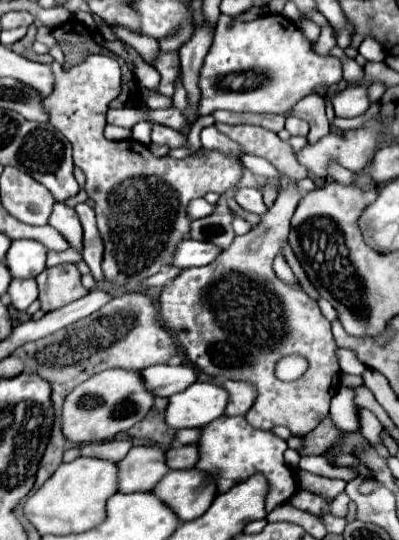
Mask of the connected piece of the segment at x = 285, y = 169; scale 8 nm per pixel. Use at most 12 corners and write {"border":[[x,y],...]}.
{"border":[[218,123],[244,153],[268,159],[292,179],[306,177],[292,147],[254,125]]}

